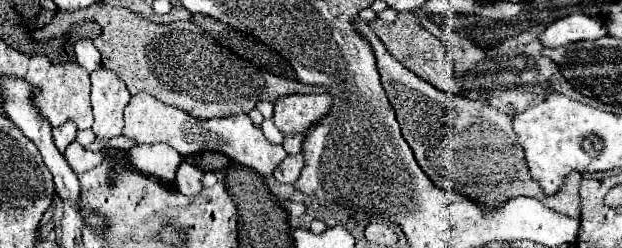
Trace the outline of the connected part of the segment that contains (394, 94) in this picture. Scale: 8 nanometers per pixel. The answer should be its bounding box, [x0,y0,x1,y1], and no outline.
[357,20,580,218]

